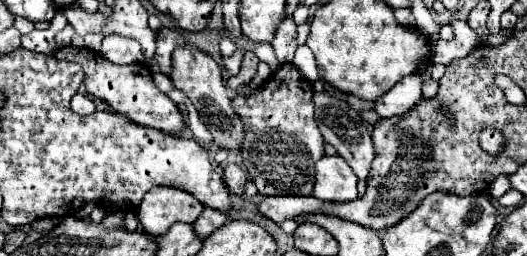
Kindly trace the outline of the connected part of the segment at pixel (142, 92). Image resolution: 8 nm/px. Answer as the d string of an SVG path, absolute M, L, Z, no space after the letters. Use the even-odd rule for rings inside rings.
M74 46L60 48L54 56L80 64L82 70L84 70L84 86L86 86L88 94L94 94L96 98L104 100L114 112L130 118L134 124L154 128L154 130L160 130L160 132L166 132L166 134L178 134L186 126L184 114L178 110L178 106L164 92L160 92L154 86L150 68L146 64L140 62L140 64L118 66L118 64L112 64L112 62L106 62L106 58L90 52L88 48L78 50Z

